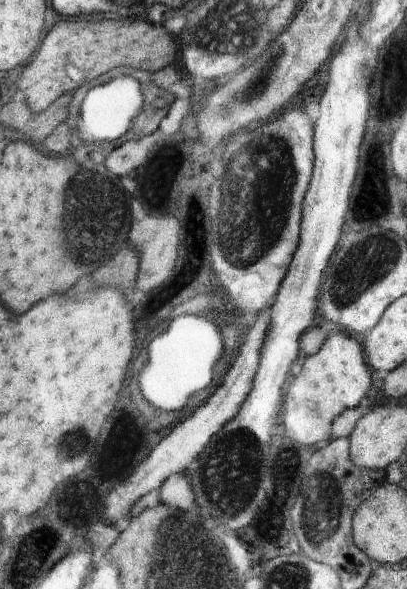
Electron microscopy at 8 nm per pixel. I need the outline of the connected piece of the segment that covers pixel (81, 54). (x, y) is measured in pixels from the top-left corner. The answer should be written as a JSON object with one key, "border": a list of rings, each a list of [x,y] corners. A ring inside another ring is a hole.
{"border":[[[116,19],[116,21],[61,21],[55,23],[50,33],[44,37],[44,45],[32,63],[20,73],[16,80],[20,96],[32,111],[44,111],[56,98],[70,93],[86,82],[92,82],[104,69],[124,65],[138,70],[156,71],[170,66],[178,50],[177,39],[166,33],[162,27],[152,27],[146,23],[146,43],[144,43],[144,21],[136,19]],[[146,45],[146,57],[144,57]]]}

